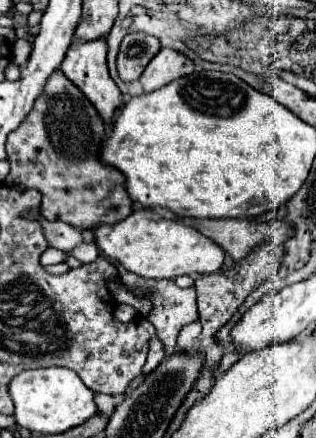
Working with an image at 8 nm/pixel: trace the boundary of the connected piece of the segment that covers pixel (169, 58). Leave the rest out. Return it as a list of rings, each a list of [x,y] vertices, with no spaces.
[[[160,49],[158,55],[144,69],[140,81],[142,81],[144,93],[152,93],[172,83],[174,79],[190,75],[192,71],[194,71],[194,63],[188,61],[182,53],[174,49]]]

